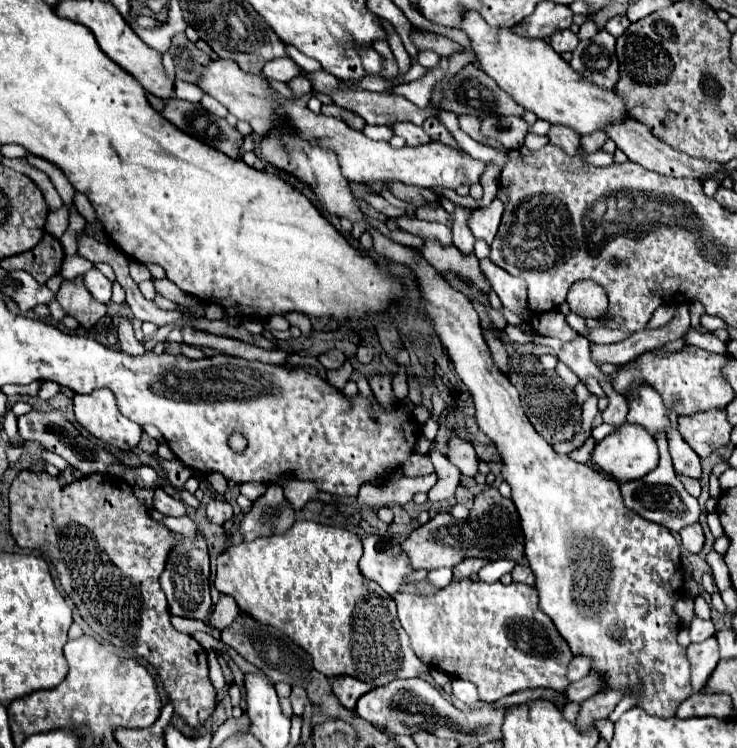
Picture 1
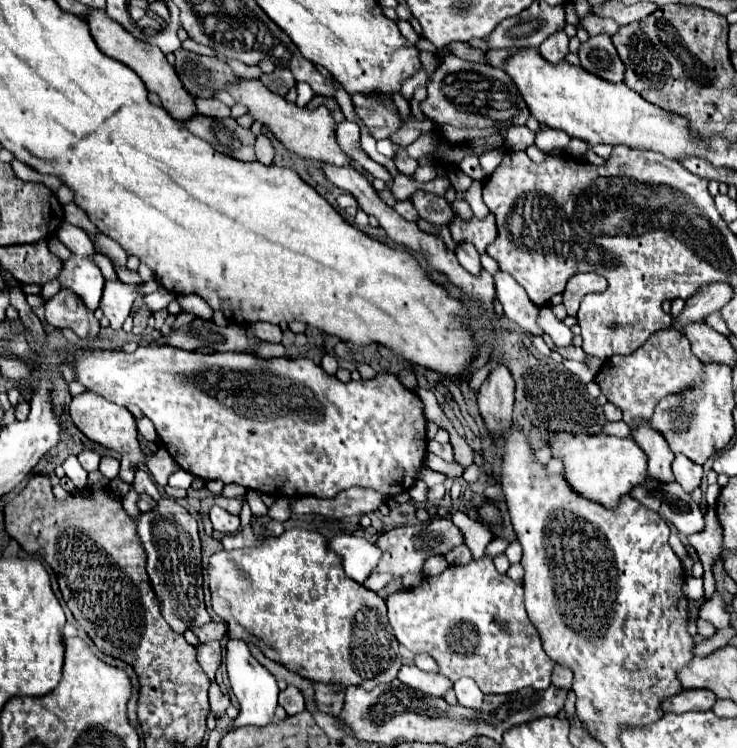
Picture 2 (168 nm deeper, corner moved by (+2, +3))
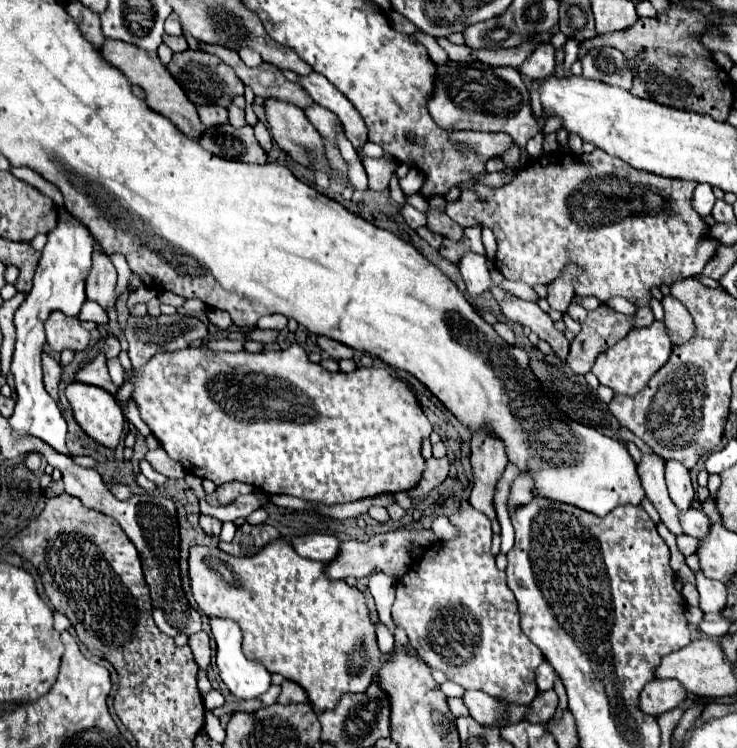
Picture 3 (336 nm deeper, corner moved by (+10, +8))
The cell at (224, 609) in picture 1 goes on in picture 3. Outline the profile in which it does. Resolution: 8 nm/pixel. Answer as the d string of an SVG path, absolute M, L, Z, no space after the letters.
M197 632L195 636L189 636L189 648L195 656L195 662L199 666L199 670L207 670L209 666L209 636L205 632Z

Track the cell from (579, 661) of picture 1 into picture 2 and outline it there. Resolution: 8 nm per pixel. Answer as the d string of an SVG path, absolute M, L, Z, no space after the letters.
M555 665L553 669L553 677L551 677L553 685L561 687L561 689L571 689L571 681L573 681L573 671L565 665Z

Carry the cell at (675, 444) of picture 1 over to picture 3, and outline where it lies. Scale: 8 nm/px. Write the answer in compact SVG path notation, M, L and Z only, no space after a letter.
M669 460L665 464L665 478L667 478L669 494L671 494L671 500L675 502L675 506L679 510L689 510L691 502L695 498L691 478L689 478L689 470L683 464Z

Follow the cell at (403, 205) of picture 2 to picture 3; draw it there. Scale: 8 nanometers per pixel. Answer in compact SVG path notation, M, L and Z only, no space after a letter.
M405 204L405 206L401 208L401 214L403 214L405 222L407 222L413 230L417 230L417 228L421 228L421 226L425 226L425 224L427 224L427 216L425 216L423 212L415 210L415 208L413 208L413 206L409 206L409 204Z

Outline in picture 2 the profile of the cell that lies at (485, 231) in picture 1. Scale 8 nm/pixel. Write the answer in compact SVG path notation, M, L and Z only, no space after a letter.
M489 213L485 219L455 217L453 225L449 225L449 229L451 229L451 235L453 235L455 243L471 241L477 247L479 253L485 253L485 247L489 243L493 243L495 237L497 237L497 227L495 227L493 213Z

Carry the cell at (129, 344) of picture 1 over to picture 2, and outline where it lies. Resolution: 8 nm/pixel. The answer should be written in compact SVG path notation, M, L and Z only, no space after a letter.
M107 281L101 297L101 311L111 323L111 329L121 329L123 321L131 313L131 305L137 297L137 285L125 285L119 281Z

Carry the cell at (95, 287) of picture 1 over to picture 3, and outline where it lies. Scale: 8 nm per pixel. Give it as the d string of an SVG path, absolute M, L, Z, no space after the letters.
M71 218L69 222L59 222L55 230L47 234L47 244L43 248L43 256L33 276L33 288L23 300L23 304L17 308L13 318L17 338L11 360L11 374L15 378L17 404L13 416L9 418L11 428L15 434L31 434L41 438L61 454L67 452L65 448L67 424L57 408L57 402L43 388L43 374L41 374L41 352L45 346L43 322L53 310L61 310L65 316L79 314L81 304L87 298L85 276L89 274L91 266L91 252L93 252L93 236L77 218Z

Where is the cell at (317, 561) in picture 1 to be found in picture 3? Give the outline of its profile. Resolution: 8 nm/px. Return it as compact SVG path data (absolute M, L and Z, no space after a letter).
M285 540L271 542L257 556L249 558L235 558L219 548L191 546L187 564L191 592L199 608L207 616L235 620L243 630L245 656L253 662L261 662L271 674L281 674L299 684L307 692L309 704L317 714L333 710L343 694L365 692L375 680L381 650L365 598L357 588L347 586L343 580L329 580L323 572L325 564L301 558Z

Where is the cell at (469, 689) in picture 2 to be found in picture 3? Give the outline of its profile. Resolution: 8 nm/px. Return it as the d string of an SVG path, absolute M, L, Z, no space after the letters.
M467 690L463 696L471 718L477 720L477 724L481 726L493 726L493 724L501 724L507 714L507 706L503 702L499 702L497 698L485 696L485 692L479 690Z

